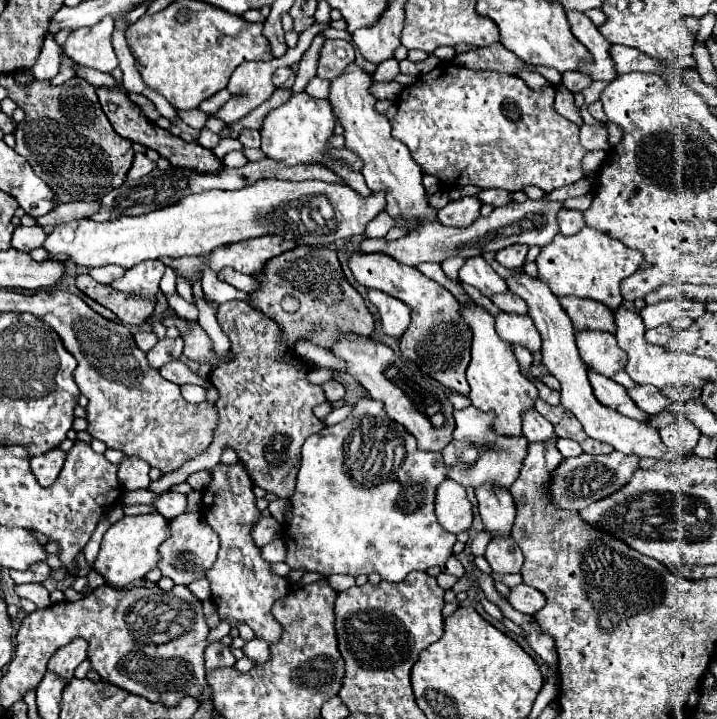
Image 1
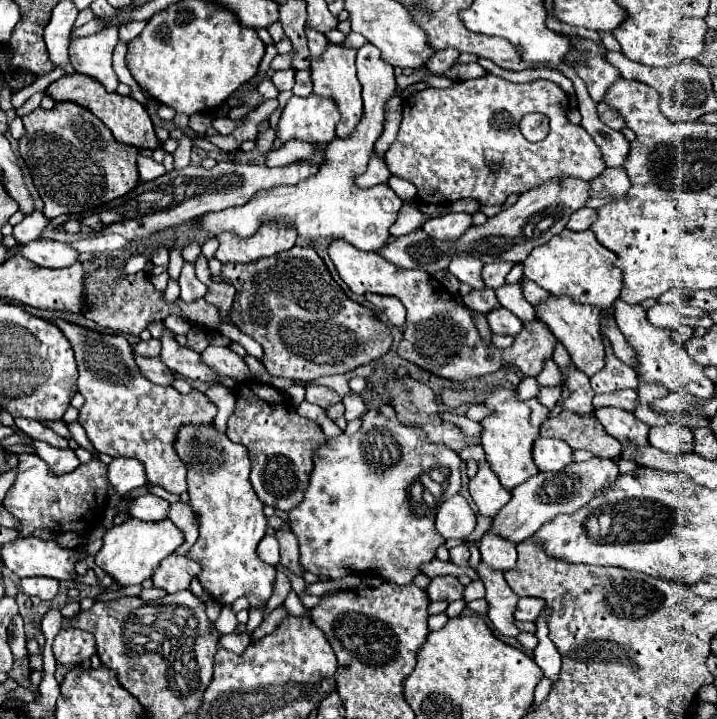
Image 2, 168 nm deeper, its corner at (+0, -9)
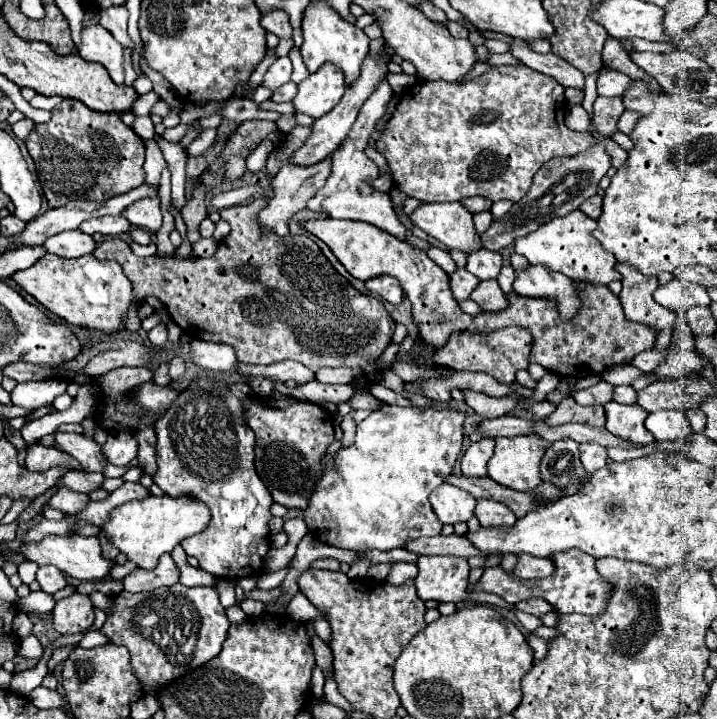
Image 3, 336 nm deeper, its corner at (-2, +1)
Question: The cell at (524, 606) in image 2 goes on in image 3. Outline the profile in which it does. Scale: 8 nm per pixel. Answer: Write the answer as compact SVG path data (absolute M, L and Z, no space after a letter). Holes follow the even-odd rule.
M535 598L517 602L515 608L521 610L521 612L527 612L527 614L533 614L533 616L543 616L543 614L551 612L551 604L547 604L545 600L535 600Z

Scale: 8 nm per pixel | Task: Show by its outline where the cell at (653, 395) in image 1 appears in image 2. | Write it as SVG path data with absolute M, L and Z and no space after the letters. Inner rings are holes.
M615 390L611 394L601 394L593 398L593 408L601 406L613 406L621 410L635 410L637 408L637 390Z

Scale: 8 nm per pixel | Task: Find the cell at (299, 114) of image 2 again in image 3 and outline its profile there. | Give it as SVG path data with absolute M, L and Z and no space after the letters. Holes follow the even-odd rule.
M323 64L323 68L299 82L297 96L293 98L295 114L307 114L317 120L341 100L343 92L343 72L333 64Z

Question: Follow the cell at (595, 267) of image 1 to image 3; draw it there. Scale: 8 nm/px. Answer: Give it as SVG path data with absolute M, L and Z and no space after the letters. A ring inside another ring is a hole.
M573 210L571 214L563 218L555 218L543 226L539 226L535 232L527 234L525 238L519 238L515 242L515 252L525 256L533 266L545 266L553 272L561 272L569 276L575 282L587 282L587 284L601 284L607 286L613 280L621 280L619 272L615 270L615 256L611 252L603 250L599 240L593 236L597 222L589 216L585 216L581 210Z

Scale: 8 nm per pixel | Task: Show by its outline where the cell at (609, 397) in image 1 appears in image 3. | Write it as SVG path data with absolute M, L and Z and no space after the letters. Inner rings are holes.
M607 402L605 404L607 412L607 430L619 438L637 442L637 444L651 444L655 438L651 432L647 432L643 420L647 418L647 412L639 406L625 406L619 402Z

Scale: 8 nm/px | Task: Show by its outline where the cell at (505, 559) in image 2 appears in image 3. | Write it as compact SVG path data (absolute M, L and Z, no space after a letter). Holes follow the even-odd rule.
M477 500L475 516L483 528L499 528L499 526L511 528L511 524L515 524L517 520L509 508L493 500Z

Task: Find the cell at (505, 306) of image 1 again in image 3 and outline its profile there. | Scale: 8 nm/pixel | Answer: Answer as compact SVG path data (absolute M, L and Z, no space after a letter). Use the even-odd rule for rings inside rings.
M455 270L451 276L451 290L453 290L453 296L461 302L461 300L469 300L471 298L471 292L479 286L479 278L477 276L471 276L471 272L467 270Z

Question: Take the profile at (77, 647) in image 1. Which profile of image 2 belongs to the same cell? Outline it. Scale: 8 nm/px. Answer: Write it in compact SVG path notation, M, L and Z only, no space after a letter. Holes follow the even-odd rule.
M63 628L53 640L53 654L61 664L79 664L95 654L95 638L79 628Z

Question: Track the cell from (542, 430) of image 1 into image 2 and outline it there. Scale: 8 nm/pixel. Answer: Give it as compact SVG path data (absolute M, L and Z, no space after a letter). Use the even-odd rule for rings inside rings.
M539 438L533 448L535 464L541 472L559 472L573 464L573 450L563 440Z

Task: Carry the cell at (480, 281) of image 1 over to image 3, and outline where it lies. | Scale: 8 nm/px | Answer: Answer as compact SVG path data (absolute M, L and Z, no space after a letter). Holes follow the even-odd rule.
M435 202L415 210L411 222L449 250L461 250L467 256L483 248L473 226L473 214L459 202Z

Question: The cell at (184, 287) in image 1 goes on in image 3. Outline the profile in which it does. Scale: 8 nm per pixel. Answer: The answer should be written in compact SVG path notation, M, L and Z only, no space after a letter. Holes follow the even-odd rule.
M155 136L155 140L159 142L159 148L163 150L163 156L171 168L171 198L173 198L173 208L177 212L181 212L181 208L185 206L185 164L187 164L187 152L185 148L181 148L179 144L171 144L161 136Z

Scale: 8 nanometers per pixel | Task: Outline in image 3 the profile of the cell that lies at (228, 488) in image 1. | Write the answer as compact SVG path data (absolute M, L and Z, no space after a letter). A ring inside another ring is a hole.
M199 378L189 384L187 390L171 404L165 416L157 422L157 464L159 470L153 476L155 484L169 496L191 496L203 502L211 512L211 522L207 530L183 540L183 548L187 556L195 556L199 560L199 568L225 580L239 580L245 576L257 576L263 570L263 560L269 552L269 520L271 520L271 504L273 498L265 484L259 480L253 466L253 448L255 434L245 424L243 410L245 400L251 396L251 388L245 382L227 384L215 378Z

